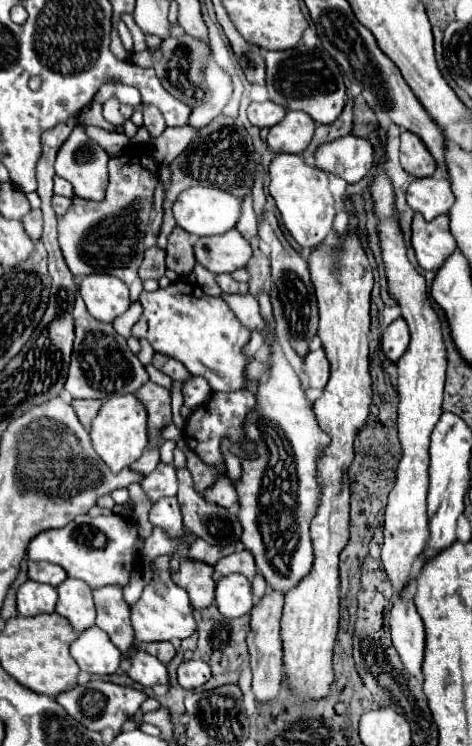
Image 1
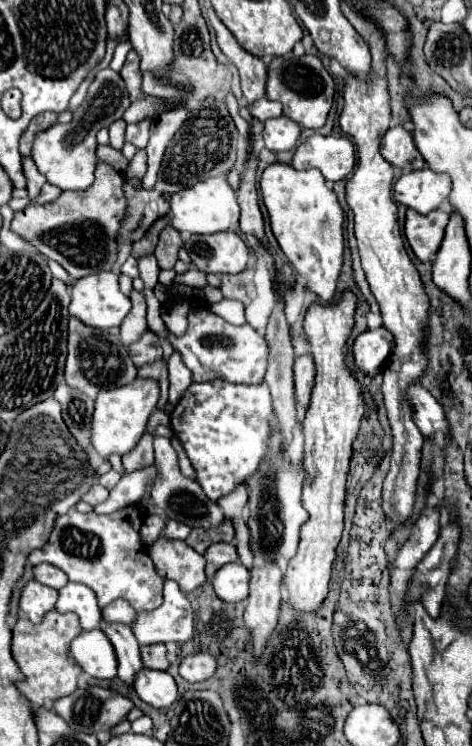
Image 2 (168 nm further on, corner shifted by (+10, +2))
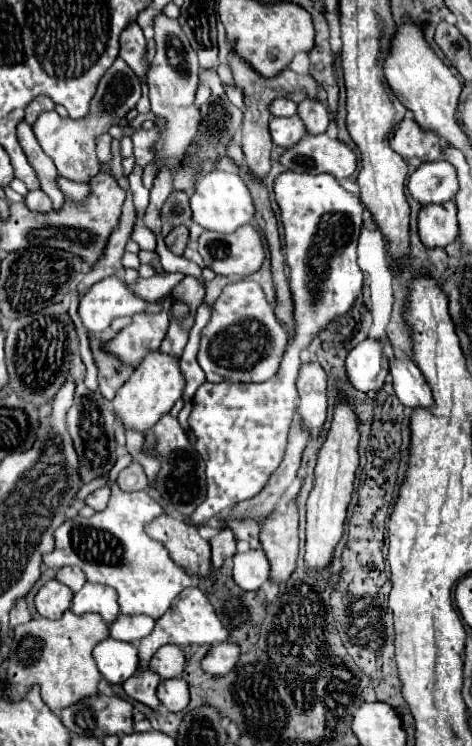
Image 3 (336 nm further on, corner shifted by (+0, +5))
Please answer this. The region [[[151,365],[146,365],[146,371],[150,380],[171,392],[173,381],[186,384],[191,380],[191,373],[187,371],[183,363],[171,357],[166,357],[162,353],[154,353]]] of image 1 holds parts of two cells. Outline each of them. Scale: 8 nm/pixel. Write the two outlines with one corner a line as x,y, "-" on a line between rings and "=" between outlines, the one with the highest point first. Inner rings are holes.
154,353
154,355
153,366
165,373
165,375
168,375
168,377
171,377
172,381
186,384
188,380
191,380
192,375
187,371
183,363
174,358
166,357
162,353
=
153,364
146,365
146,371
149,374
150,380
161,387
168,389
168,392
171,392
171,387
173,387
173,381
171,377
165,375
162,371
159,371

